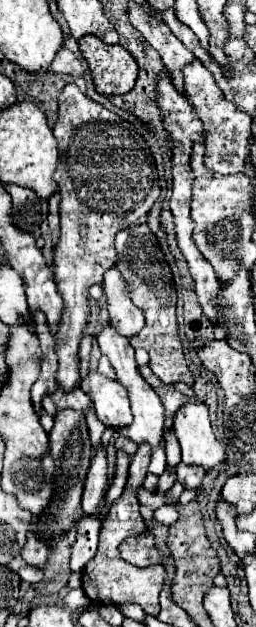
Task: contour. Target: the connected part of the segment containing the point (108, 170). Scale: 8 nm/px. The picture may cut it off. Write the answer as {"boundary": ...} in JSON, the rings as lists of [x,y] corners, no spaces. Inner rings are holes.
{"boundary":[[[68,83],[58,99],[58,121],[54,125],[54,137],[58,141],[58,169],[54,173],[54,181],[58,183],[58,191],[62,195],[60,201],[60,241],[54,251],[54,275],[58,291],[64,299],[64,313],[56,333],[56,355],[58,355],[58,385],[66,391],[78,385],[78,343],[82,339],[82,329],[88,321],[88,287],[94,283],[102,283],[106,269],[114,267],[118,255],[114,251],[114,237],[118,231],[128,229],[132,223],[138,223],[146,217],[150,207],[160,195],[158,171],[154,167],[154,159],[150,155],[148,143],[142,135],[134,133],[132,125],[118,117],[116,113],[104,109],[102,105],[94,103],[86,97],[76,83]],[[80,223],[86,223],[86,241],[80,237]]]}

